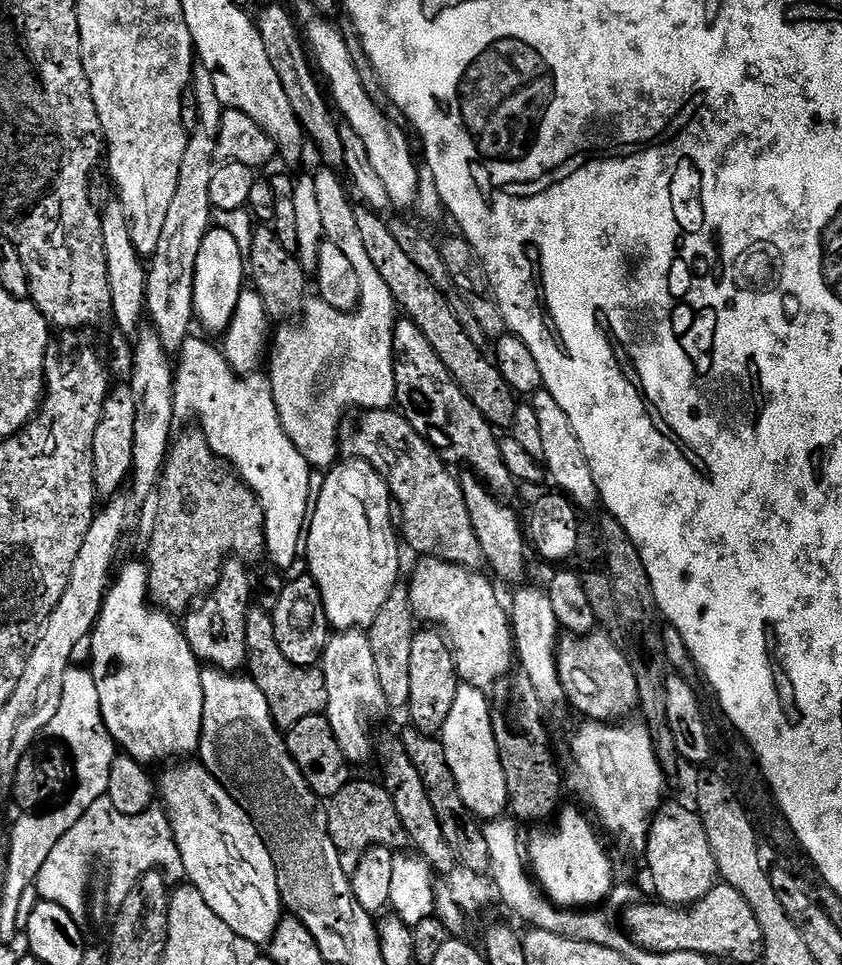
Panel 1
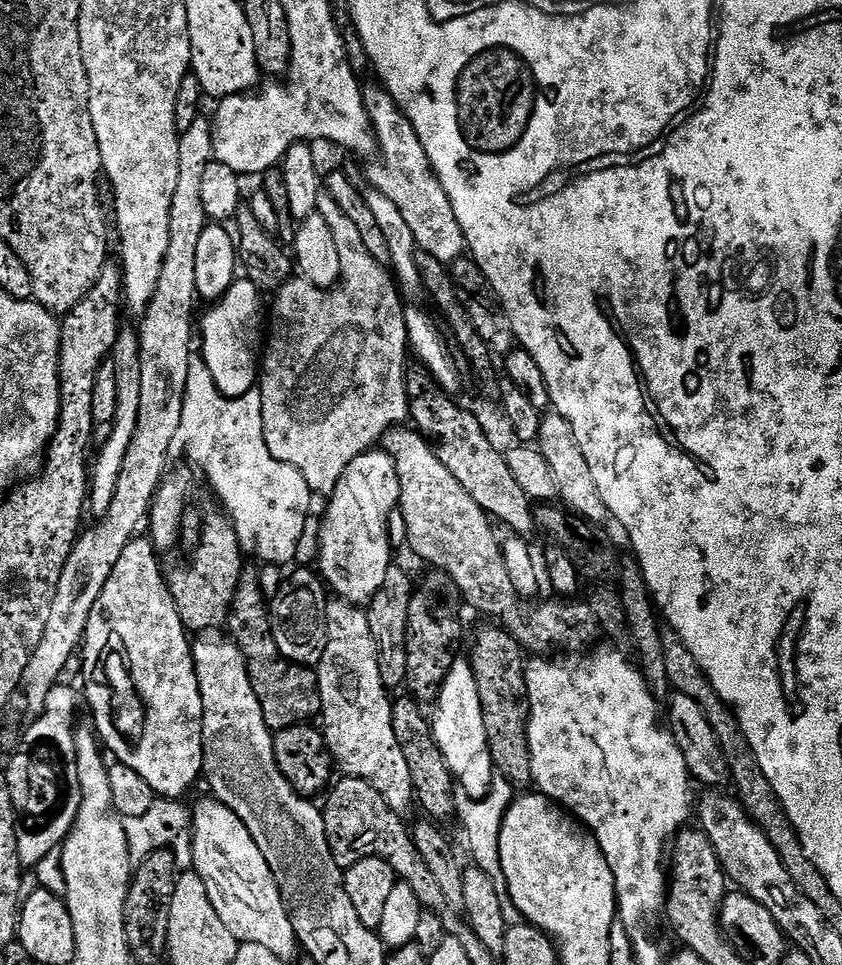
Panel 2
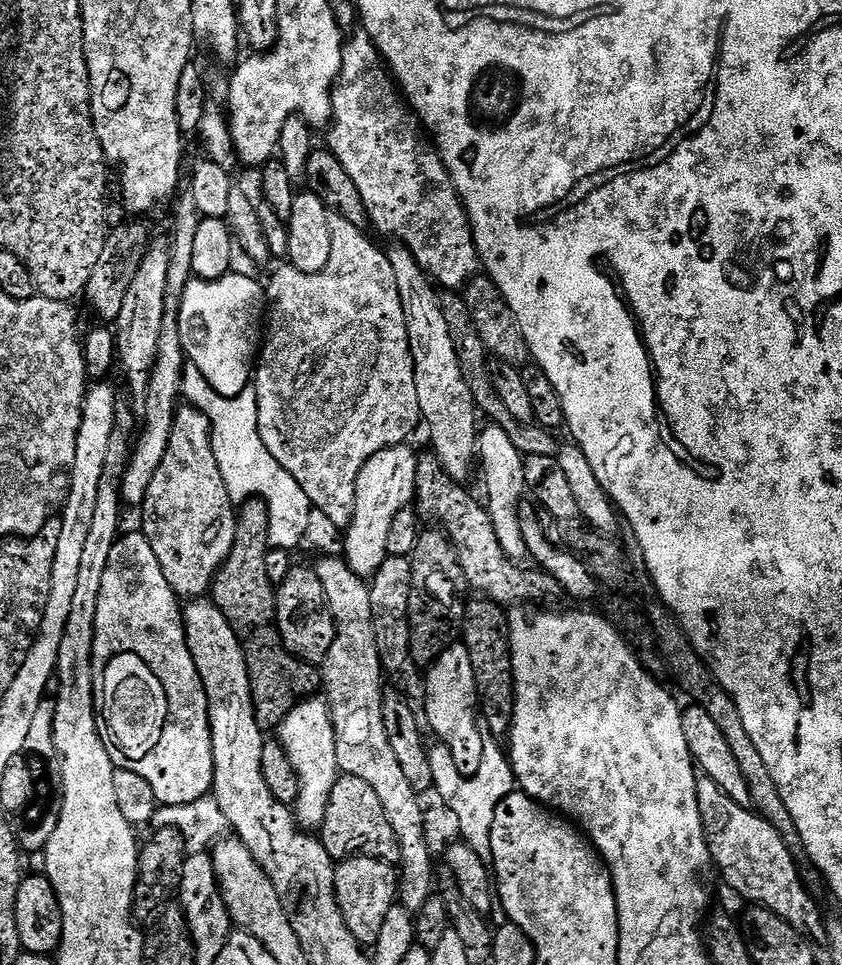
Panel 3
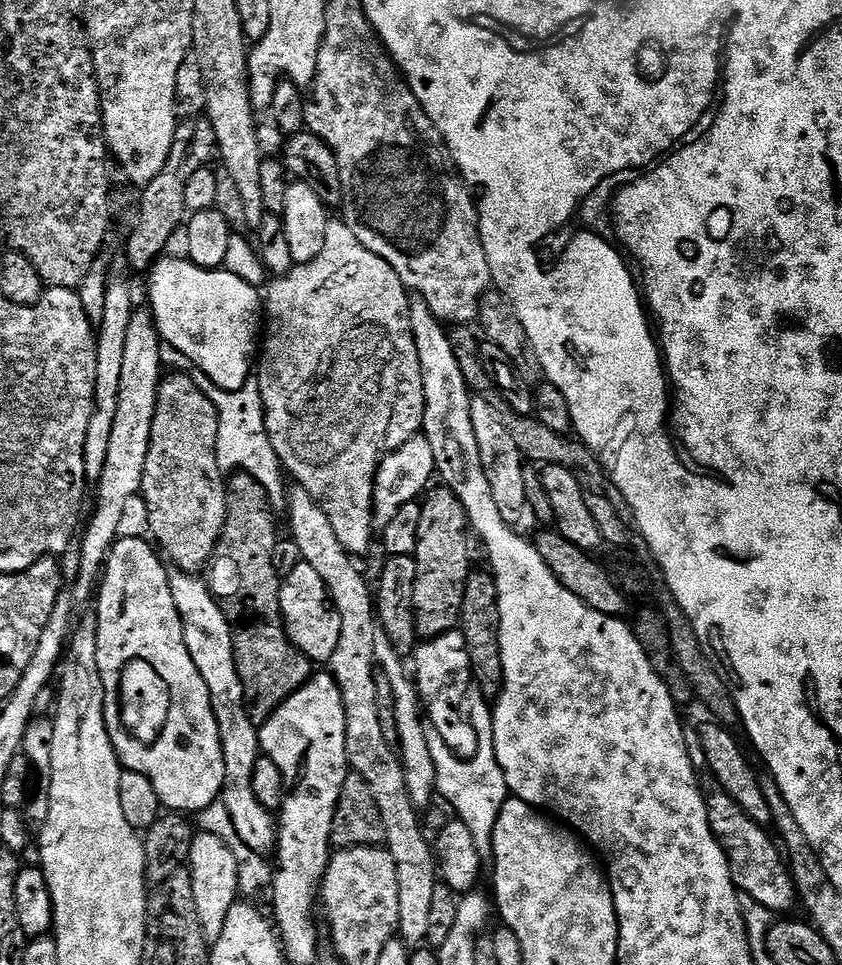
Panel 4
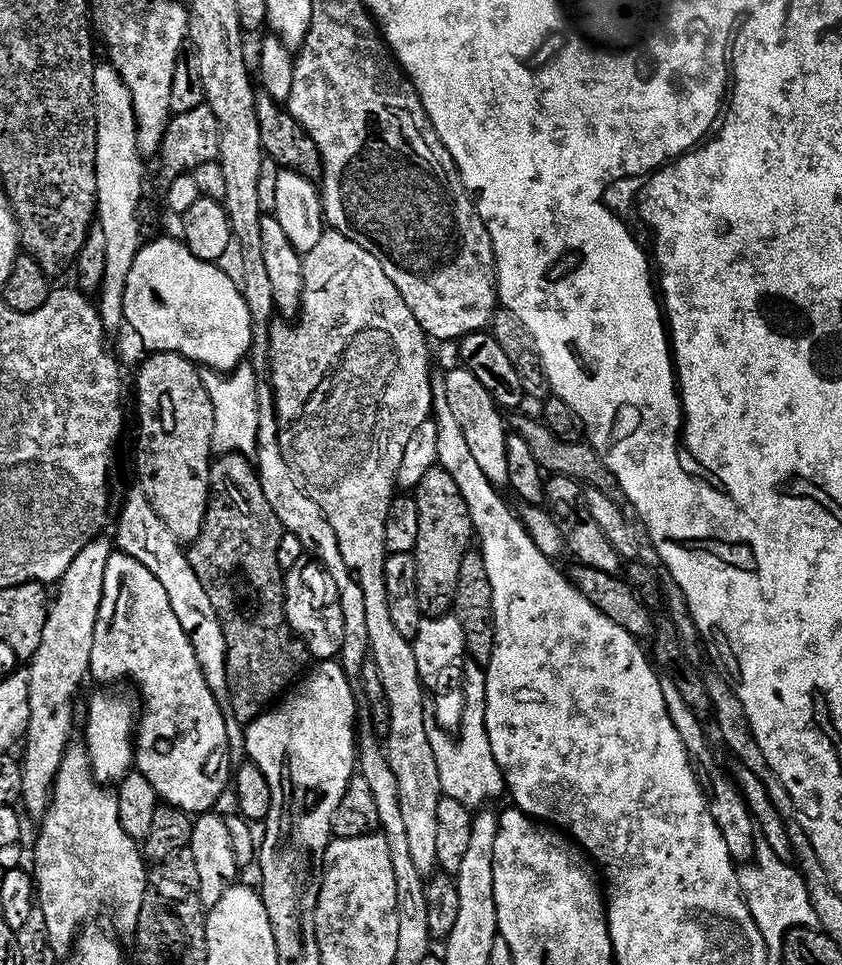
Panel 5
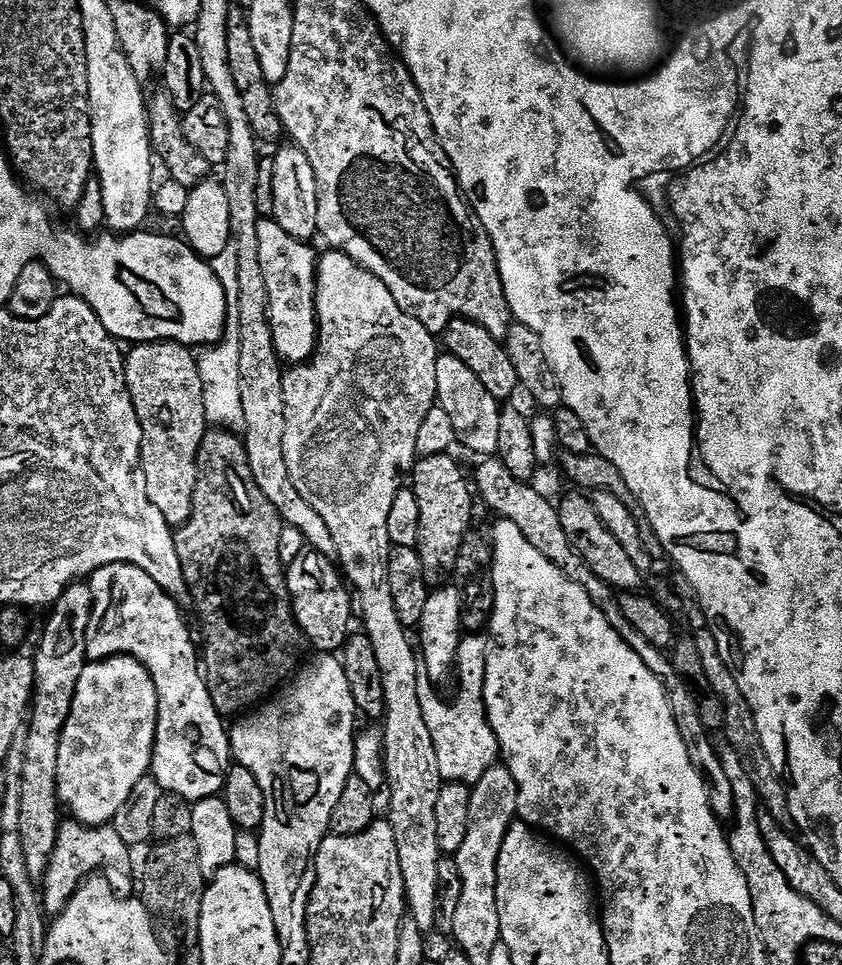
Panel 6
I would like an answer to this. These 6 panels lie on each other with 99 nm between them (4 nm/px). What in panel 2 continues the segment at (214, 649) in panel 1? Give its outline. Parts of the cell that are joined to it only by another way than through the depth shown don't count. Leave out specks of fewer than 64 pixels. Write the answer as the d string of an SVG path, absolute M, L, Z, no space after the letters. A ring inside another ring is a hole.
M227 515L212 516L204 524L200 545L185 568L176 568L167 573L168 589L174 598L174 606L182 618L185 629L192 634L212 634L223 629L240 581L245 579L244 552L239 534Z

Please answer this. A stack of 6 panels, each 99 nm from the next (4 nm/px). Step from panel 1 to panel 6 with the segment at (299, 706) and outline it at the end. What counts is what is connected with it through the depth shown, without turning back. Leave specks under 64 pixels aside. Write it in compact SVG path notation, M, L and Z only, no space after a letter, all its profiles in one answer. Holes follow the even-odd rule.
M213 427L202 438L202 446L198 450L194 502L190 506L190 516L187 522L175 529L174 535L178 550L178 562L182 562L184 587L187 595L189 597L192 595L192 604L196 607L197 614L200 615L200 628L204 631L202 671L208 682L210 698L220 715L225 718L239 717L241 714L255 709L261 702L267 701L301 667L302 661L305 659L305 657L303 658L304 648L306 649L304 632L298 626L296 615L292 613L292 596L288 592L286 566L278 558L278 542L282 538L284 527L286 525L281 520L278 510L274 506L270 506L270 498L266 498L266 494L262 494L262 490L258 490L258 482L254 482L254 474L250 474L250 458L244 449L243 439L237 433Z

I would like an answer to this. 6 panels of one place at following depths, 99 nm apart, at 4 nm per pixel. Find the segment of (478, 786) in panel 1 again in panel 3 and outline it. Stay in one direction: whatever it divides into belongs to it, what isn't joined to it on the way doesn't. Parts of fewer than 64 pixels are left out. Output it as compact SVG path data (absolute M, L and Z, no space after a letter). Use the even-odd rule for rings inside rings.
M464 643L451 644L438 657L435 664L427 669L427 672L428 697L424 700L425 713L423 712L427 727L429 724L440 735L439 743L445 744L450 750L454 758L454 766L458 766L458 770L462 770L464 776L472 776L482 764L485 733L480 732L474 666L470 666L470 654Z

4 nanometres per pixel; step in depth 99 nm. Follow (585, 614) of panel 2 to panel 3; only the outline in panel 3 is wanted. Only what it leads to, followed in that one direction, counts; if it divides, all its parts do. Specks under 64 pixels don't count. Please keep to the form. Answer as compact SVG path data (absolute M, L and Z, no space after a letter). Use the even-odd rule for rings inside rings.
M435 454L421 455L416 461L416 498L414 507L425 521L433 520L448 539L452 541L460 553L460 565L469 589L485 600L505 606L524 606L527 600L540 600L543 596L561 595L560 583L545 572L531 570L523 572L502 550L502 542L498 542L498 534L494 534L494 525L490 522L490 514L483 503L480 504L464 489L459 480L450 478L444 472L440 460Z

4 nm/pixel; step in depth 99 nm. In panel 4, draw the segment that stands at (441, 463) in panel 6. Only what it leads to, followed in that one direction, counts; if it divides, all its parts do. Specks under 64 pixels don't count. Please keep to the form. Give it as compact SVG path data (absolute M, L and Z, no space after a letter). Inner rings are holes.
M443 486L429 487L427 496L428 501L420 504L422 519L418 521L415 555L418 578L414 582L414 610L417 637L433 640L435 636L457 631L468 573L473 571L474 564L468 561L470 529L462 502L458 502L453 492Z

